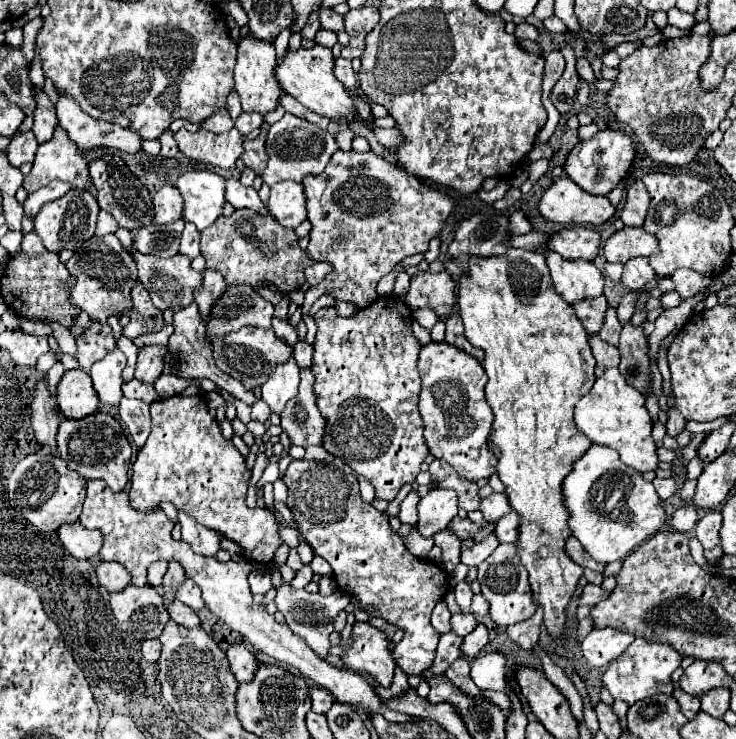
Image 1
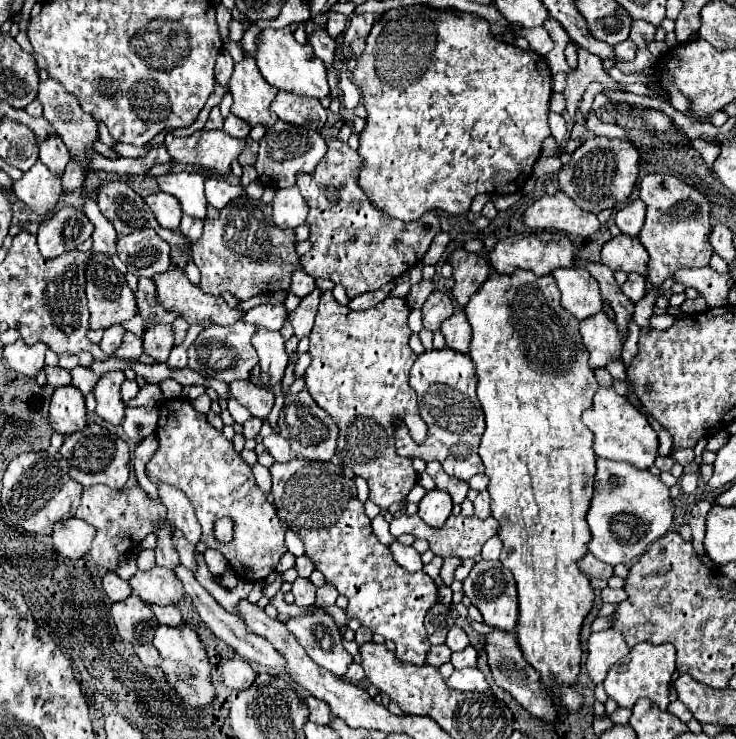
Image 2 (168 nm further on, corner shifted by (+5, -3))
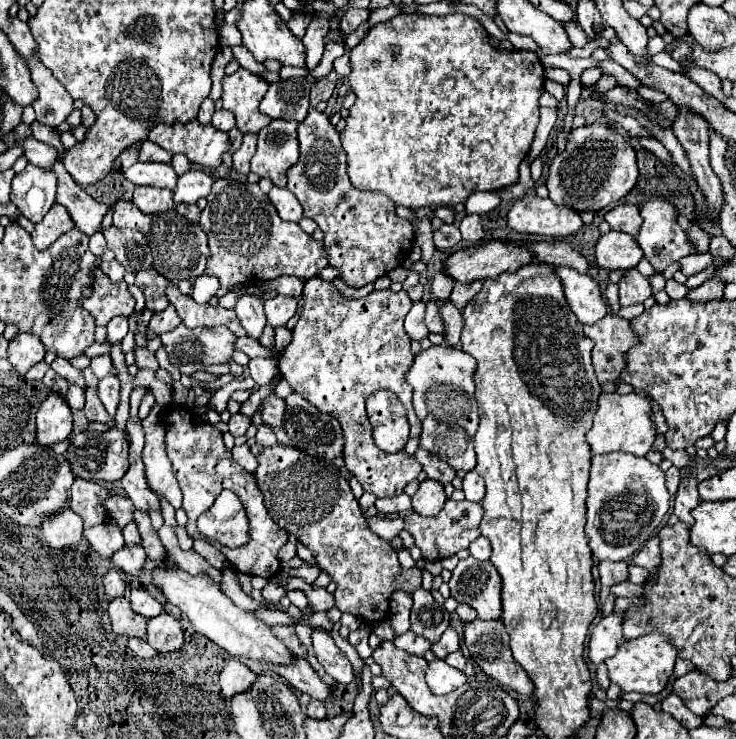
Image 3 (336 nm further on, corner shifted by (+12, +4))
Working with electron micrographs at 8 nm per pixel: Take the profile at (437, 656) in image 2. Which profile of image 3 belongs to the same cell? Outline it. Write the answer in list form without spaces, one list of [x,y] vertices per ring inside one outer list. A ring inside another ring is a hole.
[[[406,631],[404,635],[396,637],[396,639],[394,639],[394,645],[396,645],[398,649],[404,649],[404,651],[408,651],[408,653],[412,653],[412,655],[420,655],[420,657],[422,657],[426,651],[432,649],[432,643],[428,643],[428,639],[420,637],[420,635],[414,635],[412,631]]]

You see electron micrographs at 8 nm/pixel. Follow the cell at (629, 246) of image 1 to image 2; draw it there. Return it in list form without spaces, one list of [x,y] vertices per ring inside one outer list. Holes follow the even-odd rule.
[[[619,234],[611,238],[603,250],[601,250],[601,262],[609,266],[613,272],[623,270],[627,274],[635,272],[641,276],[647,276],[647,264],[649,264],[649,254],[645,246],[631,236]]]

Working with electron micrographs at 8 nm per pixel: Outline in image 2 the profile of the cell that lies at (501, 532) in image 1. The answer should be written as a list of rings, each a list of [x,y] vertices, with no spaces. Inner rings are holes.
[[[493,536],[493,538],[489,538],[489,540],[483,544],[481,556],[483,556],[485,560],[497,560],[499,554],[501,554],[501,542],[499,542],[497,536]]]

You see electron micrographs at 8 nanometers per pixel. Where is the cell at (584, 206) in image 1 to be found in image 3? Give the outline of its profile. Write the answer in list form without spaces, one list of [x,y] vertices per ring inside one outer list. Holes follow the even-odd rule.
[[[526,193],[508,211],[508,225],[518,233],[566,237],[576,233],[584,221],[578,211],[540,199],[536,193]]]

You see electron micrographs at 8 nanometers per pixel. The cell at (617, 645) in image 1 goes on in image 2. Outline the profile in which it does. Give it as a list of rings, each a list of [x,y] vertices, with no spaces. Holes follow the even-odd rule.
[[[601,630],[601,632],[593,632],[589,636],[589,646],[587,646],[587,672],[589,678],[599,684],[605,680],[609,668],[619,662],[621,658],[625,658],[629,654],[629,646],[623,640],[623,636],[613,630]]]

